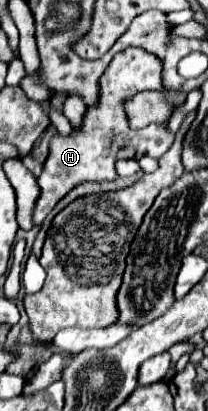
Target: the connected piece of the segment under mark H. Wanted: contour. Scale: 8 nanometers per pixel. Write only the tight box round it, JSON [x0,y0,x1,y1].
[34,47,174,225]

